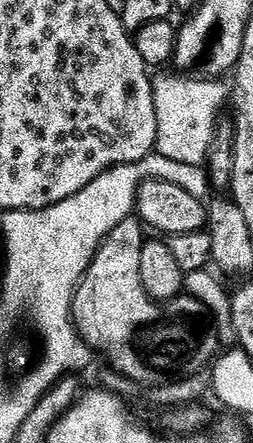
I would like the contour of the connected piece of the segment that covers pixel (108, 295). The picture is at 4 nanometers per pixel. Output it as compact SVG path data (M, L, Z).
M136 218L118 222L118 226L110 230L110 234L101 242L95 258L92 259L88 273L76 287L72 299L72 323L91 351L101 352L109 360L107 363L112 371L141 386L163 386L181 374L192 374L195 368L202 367L204 363L207 365L217 355L216 332L208 328L208 308L194 297L181 294L167 302L157 302L149 298L142 286L140 273L145 239L146 229Z

